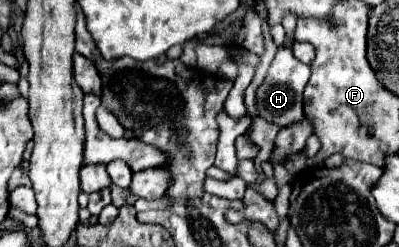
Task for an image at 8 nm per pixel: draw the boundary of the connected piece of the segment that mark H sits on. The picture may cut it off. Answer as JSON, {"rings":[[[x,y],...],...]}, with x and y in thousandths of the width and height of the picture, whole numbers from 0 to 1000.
{"rings":[[[702,190],[662,336],[642,360],[642,441],[647,474],[667,482],[672,498],[687,498],[697,514],[722,514],[727,498],[747,498],[747,482],[762,482],[757,441],[757,377],[777,320],[777,263],[762,263],[732,223],[727,190]]]}

